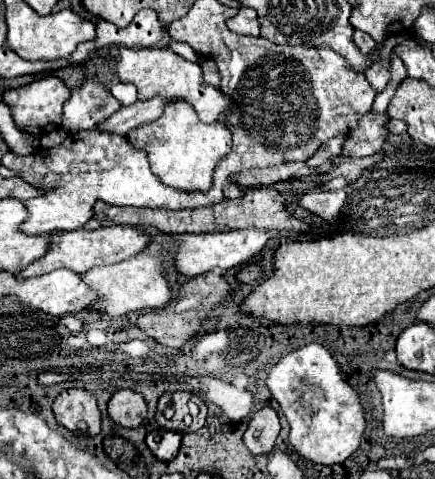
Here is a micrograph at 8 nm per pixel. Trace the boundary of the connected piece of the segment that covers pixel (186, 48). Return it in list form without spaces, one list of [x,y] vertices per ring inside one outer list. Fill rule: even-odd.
[[[169,38],[168,47],[188,61],[195,63],[198,62],[198,64],[201,64],[204,60],[204,58],[195,53],[195,51],[193,51],[193,49],[187,43],[176,42]]]

